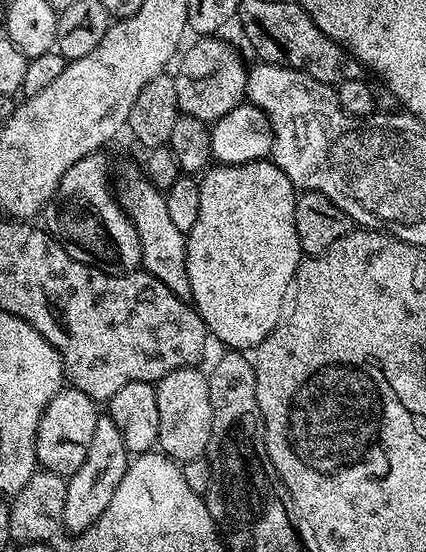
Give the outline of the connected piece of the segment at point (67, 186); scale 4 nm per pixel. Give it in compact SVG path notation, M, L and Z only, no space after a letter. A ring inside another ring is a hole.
M97 153L82 157L66 173L60 182L60 188L52 195L42 212L42 223L48 234L53 235L66 249L74 261L82 261L91 267L97 267L103 271L109 271L112 275L124 275L127 271L137 270L141 266L142 245L138 229L128 220L127 215L120 209L120 204L110 194L110 187L104 184L104 159L103 154Z

